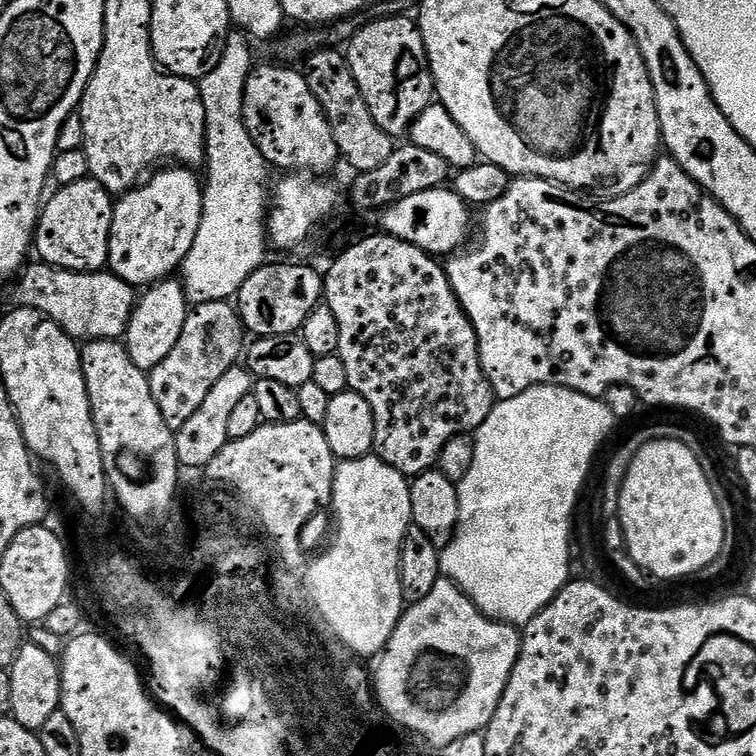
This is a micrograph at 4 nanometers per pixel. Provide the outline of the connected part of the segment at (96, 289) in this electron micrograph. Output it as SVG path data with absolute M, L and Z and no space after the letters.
M43 262L35 263L29 263L15 281L15 303L19 307L33 308L46 314L77 342L120 340L127 333L138 299L133 285L127 284L110 270L67 272L64 268L52 268Z

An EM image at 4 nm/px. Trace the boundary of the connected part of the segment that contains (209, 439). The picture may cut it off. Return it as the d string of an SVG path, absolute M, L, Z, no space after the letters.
M237 366L226 370L226 374L222 374L222 378L218 378L217 384L210 389L210 395L203 400L202 406L198 406L197 412L186 421L186 426L175 429L176 453L181 469L204 470L210 462L214 462L218 450L228 444L231 414L242 398L252 395L253 383L254 377L247 367Z

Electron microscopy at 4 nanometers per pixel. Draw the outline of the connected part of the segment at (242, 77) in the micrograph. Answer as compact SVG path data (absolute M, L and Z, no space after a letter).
M239 30L229 31L226 46L222 50L222 58L210 74L206 74L198 83L202 94L202 106L206 106L206 138L204 139L204 159L208 168L208 180L203 181L204 209L202 222L198 226L198 234L194 238L194 246L190 246L190 254L186 254L182 265L182 283L184 297L189 305L202 302L231 301L240 291L240 287L265 263L267 252L270 252L270 241L266 221L270 211L270 192L264 189L268 184L270 165L266 158L254 146L254 138L250 138L250 130L246 130L244 121L244 87L254 67L252 60L253 41Z

